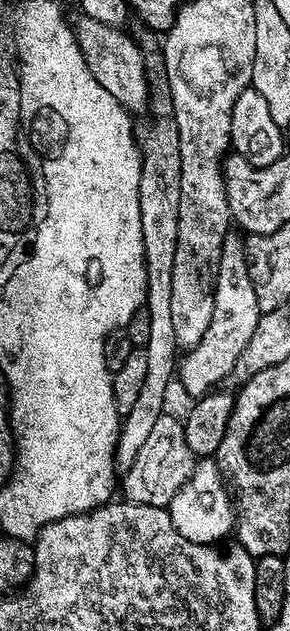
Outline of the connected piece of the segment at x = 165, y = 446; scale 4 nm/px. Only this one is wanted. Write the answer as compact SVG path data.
M165 412L150 431L150 440L138 448L138 456L134 456L134 464L122 474L123 497L129 502L137 502L143 506L167 506L172 503L178 488L186 484L192 475L194 455L190 452L190 444L186 444L184 423L172 412Z

